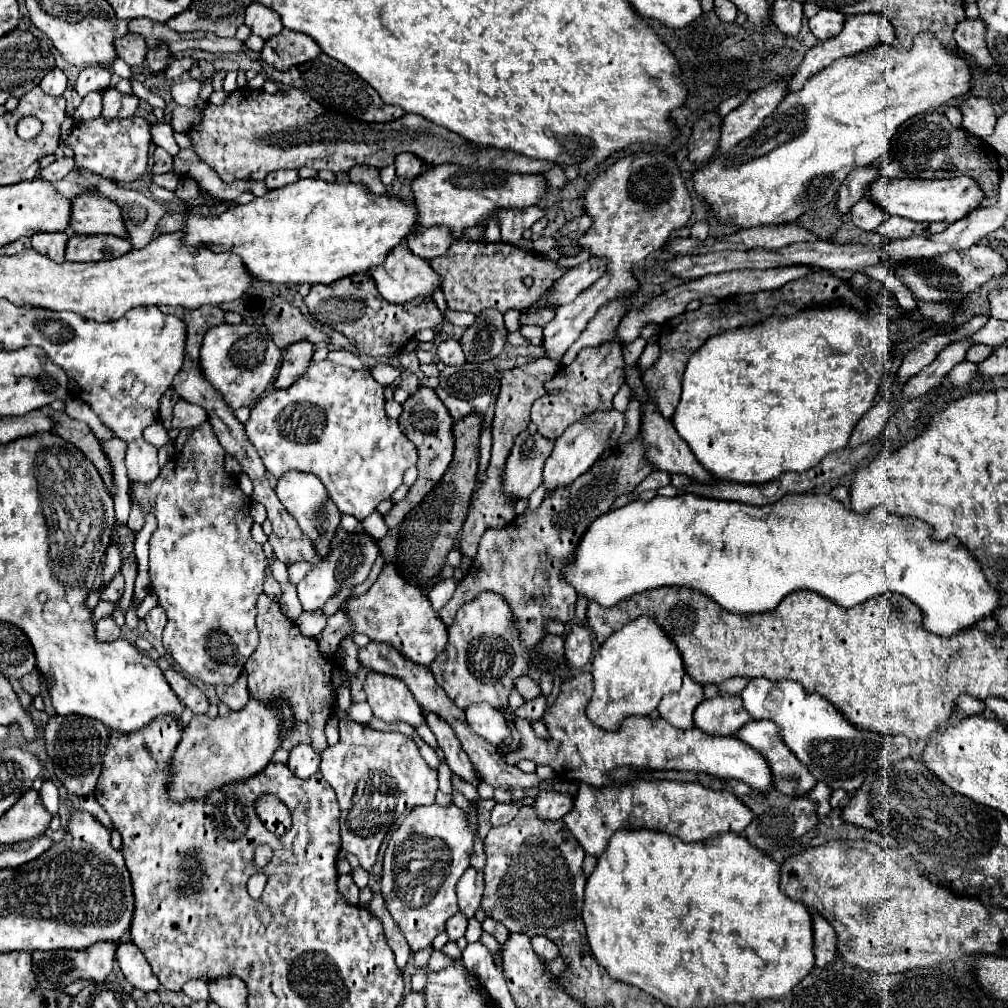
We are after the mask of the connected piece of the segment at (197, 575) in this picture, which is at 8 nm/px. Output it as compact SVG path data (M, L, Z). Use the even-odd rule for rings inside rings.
M205 422L189 434L183 450L161 468L151 484L141 486L133 482L131 486L143 510L147 512L149 506L153 506L157 514L157 530L149 540L149 578L151 590L157 592L159 604L169 618L161 636L163 646L187 676L213 686L231 686L243 672L247 658L257 648L259 634L255 626L255 602L263 592L267 566L261 544L251 538L251 498L241 492L237 478L227 474L223 458L225 450L211 424Z

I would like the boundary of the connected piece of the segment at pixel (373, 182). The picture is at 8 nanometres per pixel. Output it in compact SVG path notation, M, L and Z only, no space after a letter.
M365 164L363 166L353 166L349 170L349 180L365 184L375 194L385 194L385 186L383 186L383 182L379 178L379 170L375 166L365 166Z

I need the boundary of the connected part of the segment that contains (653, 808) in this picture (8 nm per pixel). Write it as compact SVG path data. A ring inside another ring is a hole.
M635 780L633 784L615 784L601 790L581 784L575 798L575 808L563 818L569 832L577 838L585 854L591 856L601 856L607 848L609 838L617 830L629 828L629 824L637 824L637 828L669 832L685 842L697 842L721 832L743 834L751 820L753 812L727 790L717 792L697 782L671 780Z

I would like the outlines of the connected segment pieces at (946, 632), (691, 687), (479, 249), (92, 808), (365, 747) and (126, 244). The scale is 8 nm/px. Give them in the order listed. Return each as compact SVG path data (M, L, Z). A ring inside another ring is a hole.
M677 494L673 498L665 498L665 496L655 496L653 500L635 500L629 502L621 508L615 508L603 516L599 516L583 534L583 538L579 540L577 548L575 548L575 556L573 560L563 568L563 578L577 590L579 596L585 596L605 608L615 606L635 594L641 594L645 590L653 590L653 588L661 588L661 586L687 586L693 590L699 590L703 594L707 594L709 598L713 598L723 610L733 612L733 614L753 614L753 612L767 612L773 610L787 594L795 592L795 590L813 590L829 600L833 600L835 604L843 606L843 608L853 608L857 604L863 604L869 598L875 598L883 592L897 592L905 598L909 598L923 614L923 630L933 632L937 636L953 636L959 634L963 630L975 628L979 620L995 616L995 610L999 608L999 598L1001 592L995 590L985 574L981 564L977 562L977 558L957 540L957 538L949 538L949 542L933 542L929 538L929 526L921 524L921 522L909 522L903 518L893 518L885 506L879 506L877 510L869 512L869 514L855 514L853 510L845 508L839 500L825 496L825 494L789 494L789 498L783 498L781 502L769 504L769 506L751 506L751 504L743 504L743 502L727 502L727 500L715 500L715 498L705 498L705 496L697 496L697 494Z
M683 676L683 686L679 692L667 694L659 702L659 714L663 720L667 720L671 726L687 730L695 728L693 722L693 712L703 700L703 686L699 682L693 682L689 676Z
M455 242L449 254L433 258L431 266L443 278L443 294L449 310L473 314L481 314L487 308L495 308L501 314L507 310L525 312L549 296L561 274L569 272L569 268L563 268L555 260L505 242ZM527 276L533 280L531 286L523 282Z
M91 794L91 796L85 796L85 798L81 798L81 804L79 804L79 808L81 810L87 810L91 816L95 816L107 830L113 830L113 822L109 820L109 816L107 816L107 812L99 806L99 802L95 800L95 796Z
M341 720L339 722L339 742L335 746L329 746L321 752L321 774L331 784L331 788L337 794L337 802L341 808L341 838L343 838L343 850L355 854L361 862L361 868L365 872L371 872L379 846L389 830L389 826L407 814L407 810L413 810L421 804L433 804L437 794L437 770L429 768L427 762L421 758L417 744L399 734L399 732L377 732L369 726L357 724L353 720Z
M71 234L67 242L65 258L69 262L97 262L97 260L113 260L131 250L131 242L127 238L107 236L107 234Z

